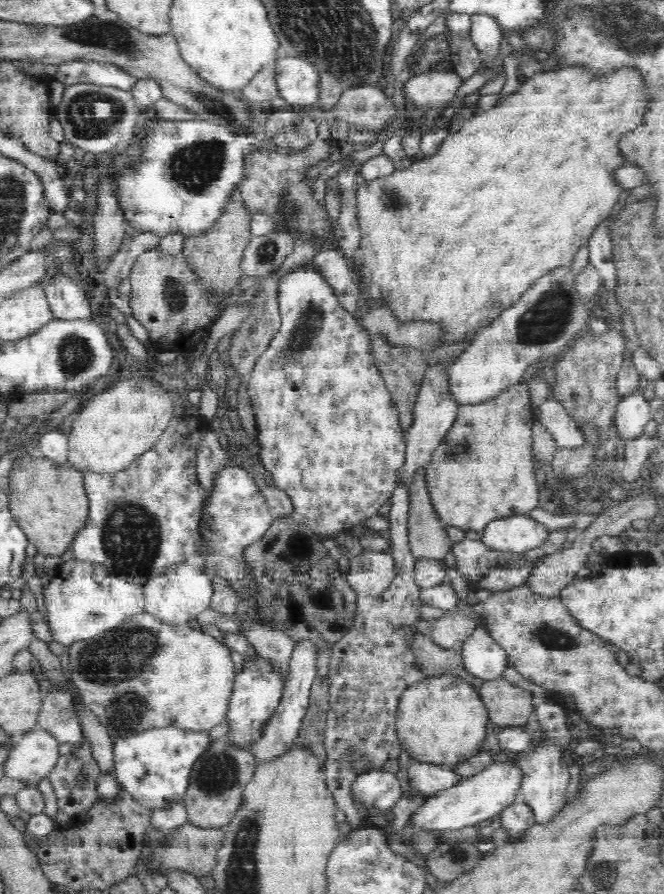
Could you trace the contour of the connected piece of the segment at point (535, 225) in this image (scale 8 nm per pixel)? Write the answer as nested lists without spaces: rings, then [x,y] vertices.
[[[578,67],[552,71],[521,81],[518,91],[503,97],[492,108],[478,109],[471,118],[462,120],[458,132],[450,133],[430,154],[414,162],[402,164],[394,172],[370,180],[366,188],[357,190],[358,220],[361,233],[359,244],[364,268],[370,280],[380,286],[384,306],[390,309],[400,324],[434,323],[438,325],[436,342],[430,340],[426,345],[430,350],[448,347],[462,342],[468,335],[488,325],[500,312],[510,308],[533,284],[560,264],[571,264],[582,244],[588,243],[590,234],[604,218],[615,213],[612,206],[620,198],[620,186],[614,182],[612,170],[622,164],[618,152],[618,138],[642,124],[646,92],[640,92],[638,76],[634,72],[616,71],[610,76],[594,79],[586,76],[586,71]]]

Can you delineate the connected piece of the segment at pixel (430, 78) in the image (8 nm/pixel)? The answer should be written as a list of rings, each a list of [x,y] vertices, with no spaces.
[[[435,69],[415,74],[405,84],[405,97],[415,106],[426,106],[438,112],[457,97],[466,80],[457,69],[438,71]]]

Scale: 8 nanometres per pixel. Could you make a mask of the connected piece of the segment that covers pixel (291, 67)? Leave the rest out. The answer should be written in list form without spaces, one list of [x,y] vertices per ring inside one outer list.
[[[280,54],[274,62],[274,78],[279,96],[291,107],[318,104],[318,76],[314,65],[302,58]]]

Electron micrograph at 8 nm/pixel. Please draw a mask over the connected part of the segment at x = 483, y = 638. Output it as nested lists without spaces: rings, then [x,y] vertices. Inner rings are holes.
[[[478,627],[475,633],[459,648],[465,666],[474,676],[485,680],[498,679],[508,668],[506,649]]]

